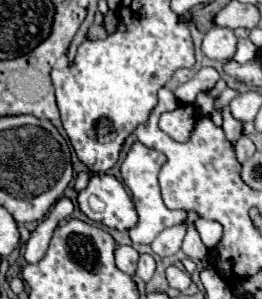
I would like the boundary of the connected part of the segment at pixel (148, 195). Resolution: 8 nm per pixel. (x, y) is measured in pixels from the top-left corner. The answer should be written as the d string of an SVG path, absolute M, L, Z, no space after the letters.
M134 143L132 149L128 151L122 167L120 167L120 173L122 173L122 179L124 183L130 187L132 191L132 199L134 199L134 205L136 205L136 211L138 211L138 225L134 229L130 229L130 239L134 243L144 243L144 245L150 245L154 241L154 237L164 229L164 227L172 227L176 223L182 223L186 219L186 213L184 211L170 211L166 209L166 205L162 203L162 197L160 197L160 187L158 187L158 171L160 167L164 165L166 157L164 153L156 151L156 149L148 149L146 145L142 143Z

